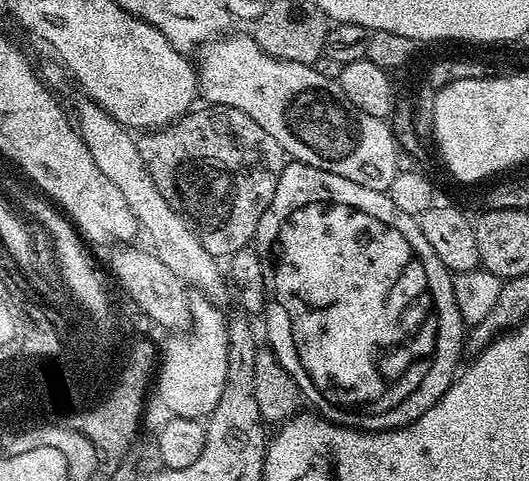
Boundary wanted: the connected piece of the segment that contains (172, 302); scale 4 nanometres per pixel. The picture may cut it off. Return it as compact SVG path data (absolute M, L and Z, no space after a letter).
M120 245L112 253L112 273L116 281L125 290L127 296L136 298L139 305L144 305L151 317L156 317L153 326L168 331L184 331L189 328L191 320L190 295L184 282L175 277L162 259L147 248L140 249L138 245Z

